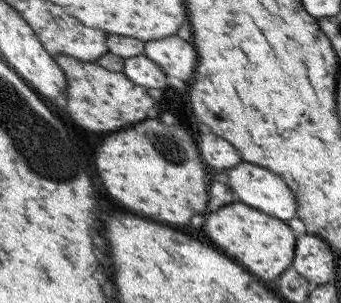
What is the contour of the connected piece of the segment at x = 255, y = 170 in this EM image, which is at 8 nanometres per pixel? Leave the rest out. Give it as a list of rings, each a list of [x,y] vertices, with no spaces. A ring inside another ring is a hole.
[[[240,162],[226,170],[226,182],[238,200],[278,220],[296,216],[295,196],[276,174],[248,162]]]

